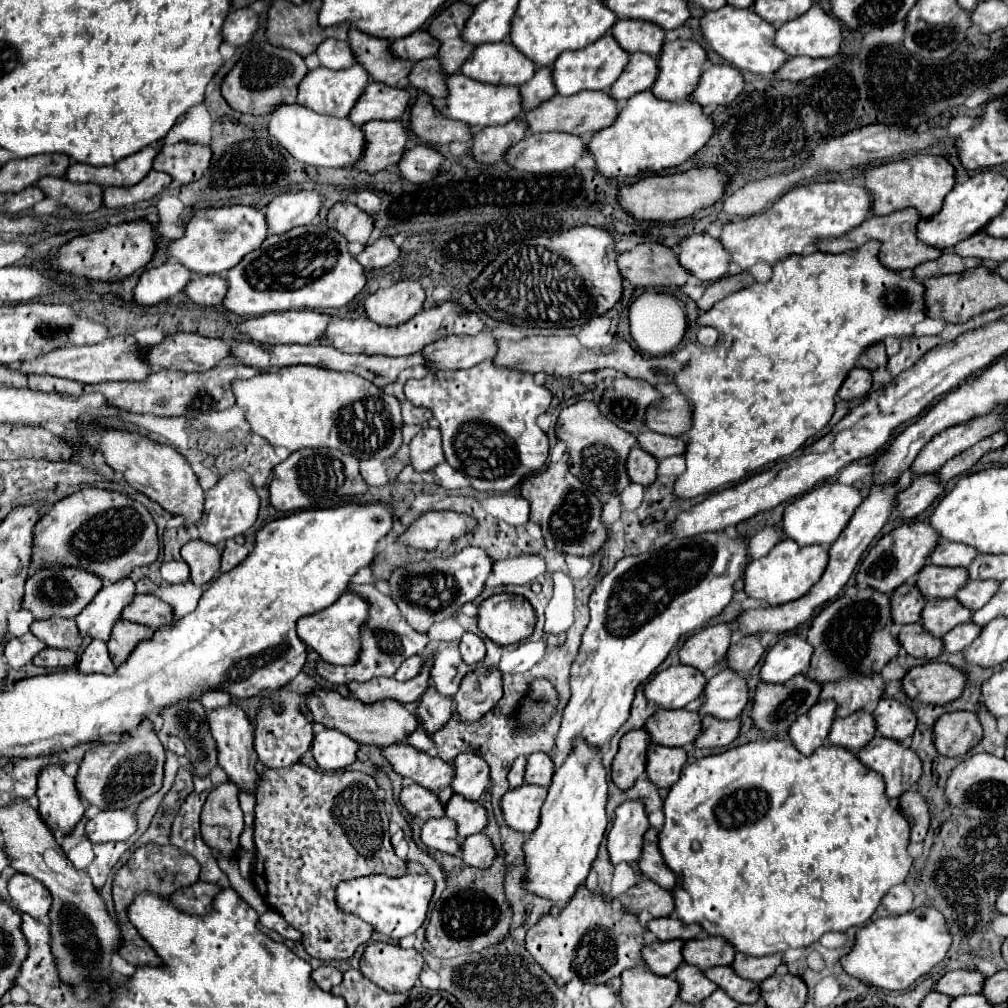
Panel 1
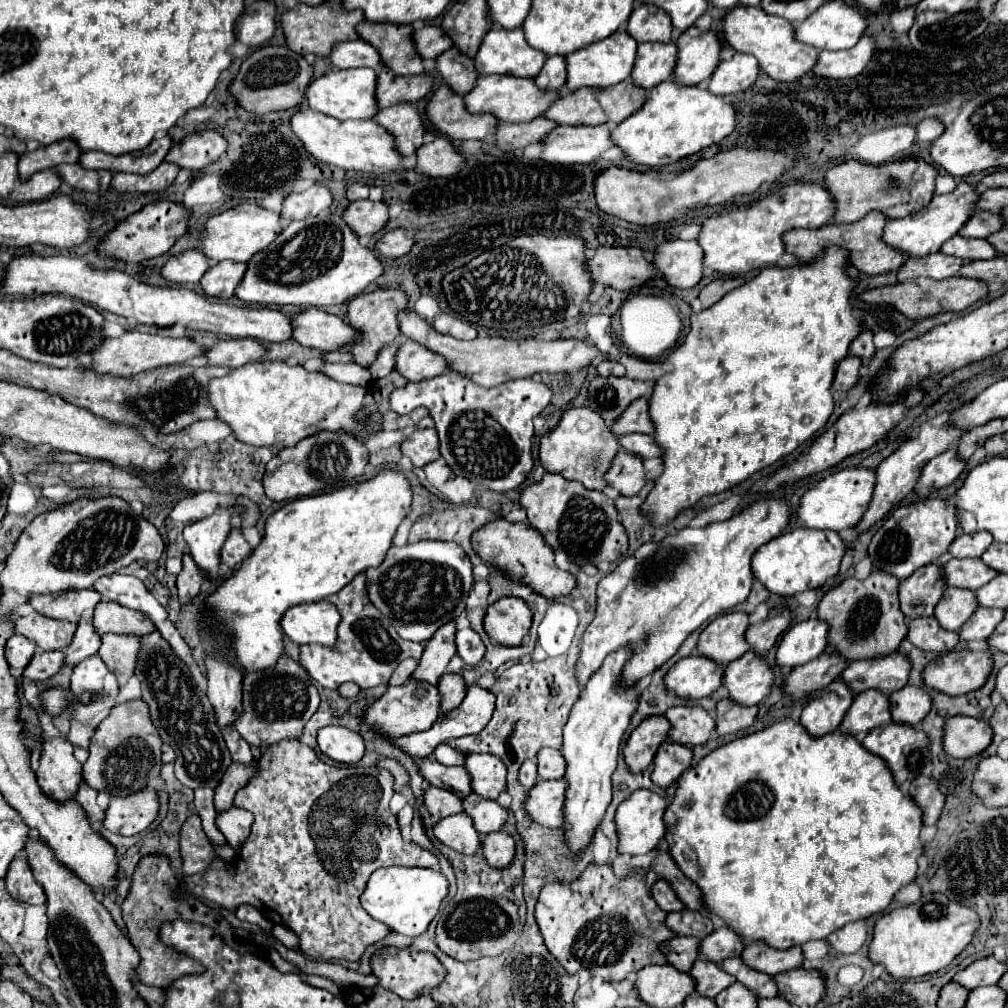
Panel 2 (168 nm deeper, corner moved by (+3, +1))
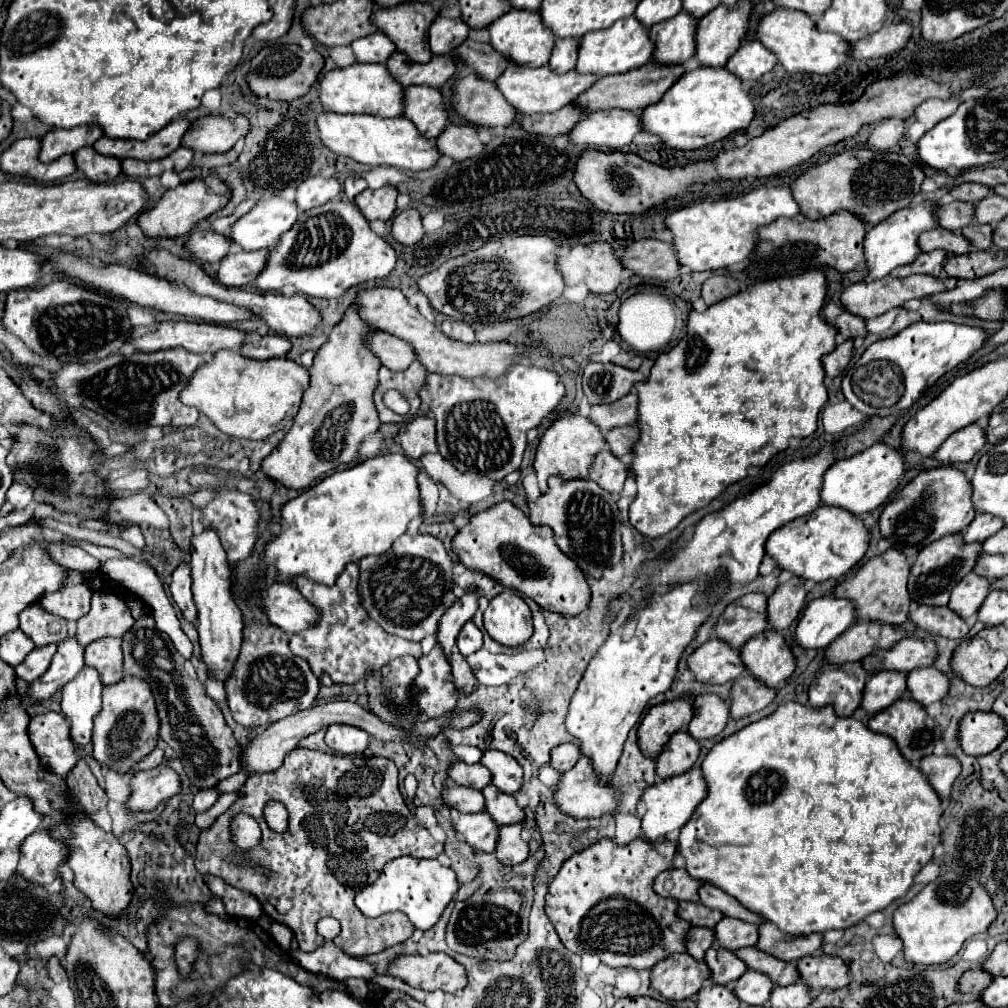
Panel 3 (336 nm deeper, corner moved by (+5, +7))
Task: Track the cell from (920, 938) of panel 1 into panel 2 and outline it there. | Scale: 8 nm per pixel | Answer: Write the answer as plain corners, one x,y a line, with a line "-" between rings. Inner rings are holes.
943,892
925,894
919,902
905,908
895,908
877,920
873,942
869,946
869,958
877,964
885,964
887,972
893,978
917,978
935,974
947,968
963,952
977,930
979,916
973,908
949,900
-
929,902
937,906
939,914
931,916
925,912
925,906

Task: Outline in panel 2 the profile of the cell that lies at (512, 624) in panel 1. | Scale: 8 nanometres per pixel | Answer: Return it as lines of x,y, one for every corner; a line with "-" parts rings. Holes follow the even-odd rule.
501,598
487,608
485,632
501,646
519,646
531,628
531,616
521,598

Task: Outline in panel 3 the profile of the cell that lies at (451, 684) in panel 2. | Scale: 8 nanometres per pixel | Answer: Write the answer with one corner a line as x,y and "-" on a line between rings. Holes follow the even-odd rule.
457,648
453,650
449,662
451,662
451,674
453,674
453,684
455,684
455,688
459,688
459,692
463,692
463,694
473,692
475,676
473,676
469,664
465,662
465,658
459,654

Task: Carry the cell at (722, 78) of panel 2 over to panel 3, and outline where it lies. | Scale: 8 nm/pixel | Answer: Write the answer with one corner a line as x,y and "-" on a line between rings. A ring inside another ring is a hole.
753,40
745,46
741,46
725,64
727,72
733,76
739,76
741,82
757,80
763,74
767,74
777,64
777,58
773,52
761,46
761,42

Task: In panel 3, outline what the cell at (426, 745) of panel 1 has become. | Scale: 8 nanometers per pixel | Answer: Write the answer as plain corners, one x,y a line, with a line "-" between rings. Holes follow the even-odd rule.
451,742
447,746
465,764
477,764
481,760
481,754
483,754
479,748
473,748
473,746
453,746

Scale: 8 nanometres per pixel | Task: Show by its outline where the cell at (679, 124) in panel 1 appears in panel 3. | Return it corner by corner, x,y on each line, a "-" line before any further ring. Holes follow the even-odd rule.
695,68
685,72
659,102
643,108
639,120
643,120
645,132
661,138
663,146
673,150
695,150
747,128
753,116
755,106
733,74
723,68

